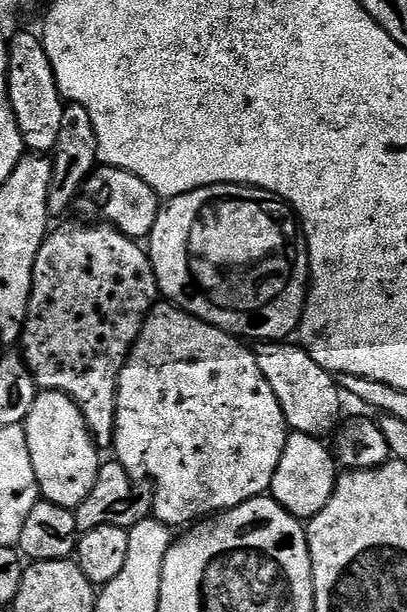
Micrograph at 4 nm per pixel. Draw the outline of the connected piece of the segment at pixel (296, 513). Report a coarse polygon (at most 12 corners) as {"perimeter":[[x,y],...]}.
{"perimeter":[[290,432],[271,496],[293,517],[319,515],[339,465],[322,438]]}

